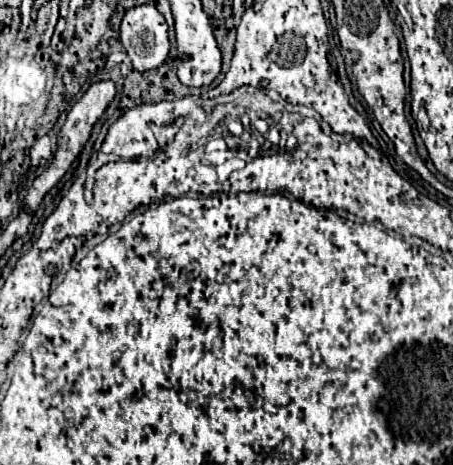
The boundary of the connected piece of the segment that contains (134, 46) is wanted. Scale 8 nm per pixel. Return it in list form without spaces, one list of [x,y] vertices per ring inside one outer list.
[[[139,5],[121,21],[121,43],[137,71],[157,69],[169,57],[169,31],[165,17],[153,5]]]

